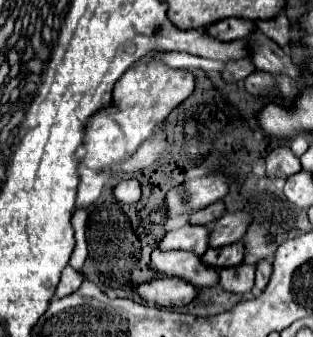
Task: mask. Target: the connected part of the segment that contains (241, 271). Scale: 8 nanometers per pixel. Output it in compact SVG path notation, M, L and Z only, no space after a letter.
M241 263L241 265L235 265L235 267L225 267L219 273L221 273L219 285L225 291L231 291L231 293L245 295L255 285L255 265Z

